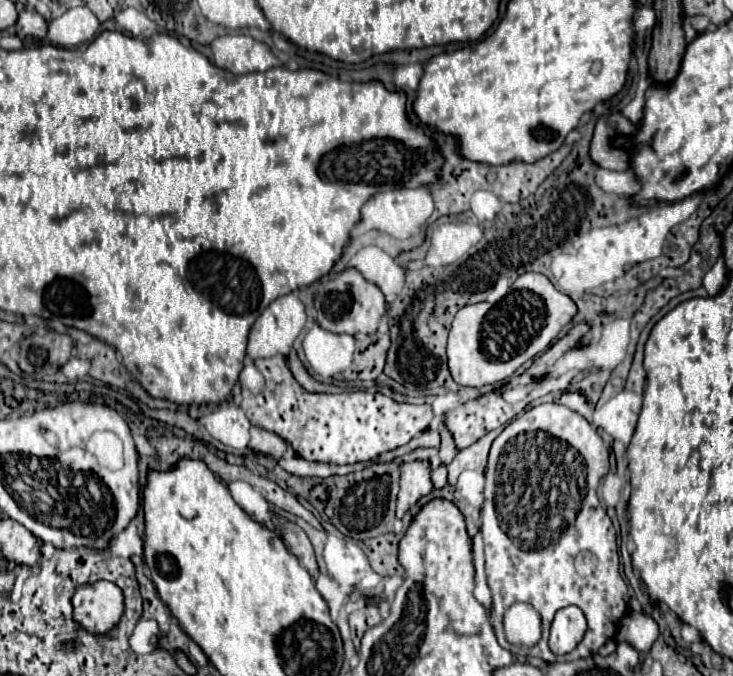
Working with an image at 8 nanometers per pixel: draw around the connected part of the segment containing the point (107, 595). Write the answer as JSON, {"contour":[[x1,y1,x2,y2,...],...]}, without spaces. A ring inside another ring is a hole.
{"contour":[[107,581,81,587,73,597,73,615,89,631,107,633,123,615,123,593]]}

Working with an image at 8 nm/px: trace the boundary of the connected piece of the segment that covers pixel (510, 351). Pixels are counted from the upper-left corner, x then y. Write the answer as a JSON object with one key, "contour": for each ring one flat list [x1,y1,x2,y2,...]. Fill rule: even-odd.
{"contour":[[523,273,511,291,495,305,477,303,459,309,449,331,449,371,459,385,483,387,511,377,523,363,549,349,559,331,573,319,577,307,541,273]]}

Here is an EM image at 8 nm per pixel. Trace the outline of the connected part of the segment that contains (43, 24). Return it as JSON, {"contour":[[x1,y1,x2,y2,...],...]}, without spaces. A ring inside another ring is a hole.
{"contour":[[23,9,17,19,17,35,21,39,45,39,47,37,47,21,37,13]]}

